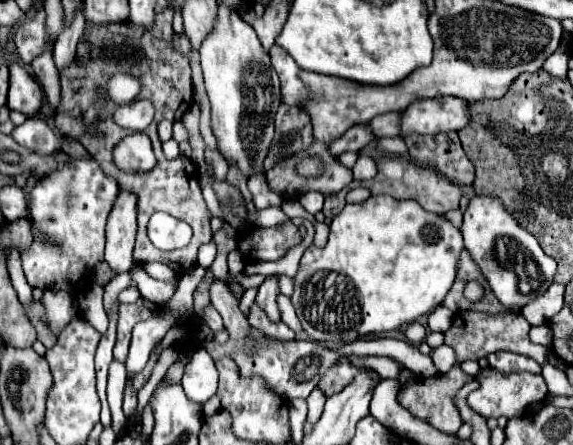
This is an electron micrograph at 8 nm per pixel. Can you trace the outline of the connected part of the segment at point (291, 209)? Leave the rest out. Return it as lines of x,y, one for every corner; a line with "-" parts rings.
284,200
281,209
288,216
288,218
293,219
296,217
304,217
308,219
311,223
315,223
316,220
313,215
309,214
299,203
298,200

